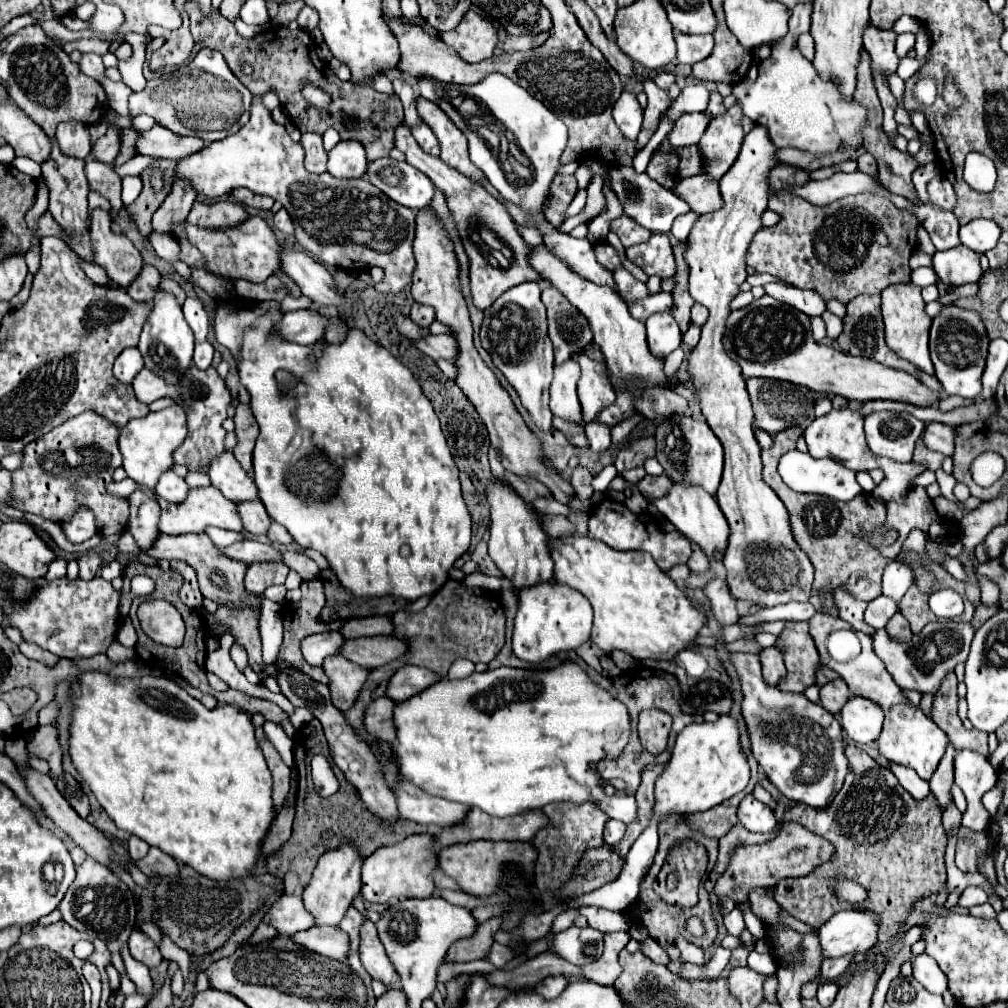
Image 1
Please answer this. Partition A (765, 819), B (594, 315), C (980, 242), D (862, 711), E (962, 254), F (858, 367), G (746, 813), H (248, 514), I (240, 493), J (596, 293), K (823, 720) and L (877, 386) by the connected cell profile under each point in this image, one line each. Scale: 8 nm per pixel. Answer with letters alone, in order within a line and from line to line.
A G
B J
C
D
E
F L
H
I
K

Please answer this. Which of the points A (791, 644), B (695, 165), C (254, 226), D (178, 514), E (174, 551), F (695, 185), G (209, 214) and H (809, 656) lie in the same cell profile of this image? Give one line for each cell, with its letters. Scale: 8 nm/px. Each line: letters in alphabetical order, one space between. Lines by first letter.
A H
B
C
D
E
F
G

